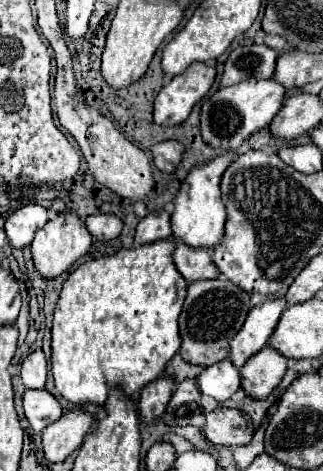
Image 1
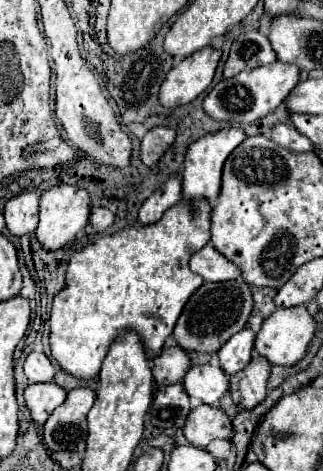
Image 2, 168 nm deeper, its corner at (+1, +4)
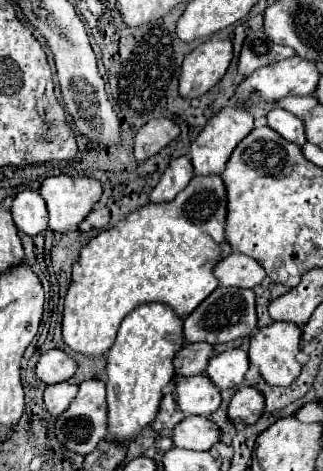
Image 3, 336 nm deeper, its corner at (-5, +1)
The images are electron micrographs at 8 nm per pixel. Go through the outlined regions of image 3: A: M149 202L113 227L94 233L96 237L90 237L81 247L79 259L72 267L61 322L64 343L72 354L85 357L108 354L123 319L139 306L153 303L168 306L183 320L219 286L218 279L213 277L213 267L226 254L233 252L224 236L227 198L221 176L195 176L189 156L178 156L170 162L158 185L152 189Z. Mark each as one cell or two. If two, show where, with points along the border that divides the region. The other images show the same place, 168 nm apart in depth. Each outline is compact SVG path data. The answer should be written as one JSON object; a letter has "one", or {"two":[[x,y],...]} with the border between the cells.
{"A":{"two":[[194,175],[186,187],[173,199],[167,202],[150,203]]}}

